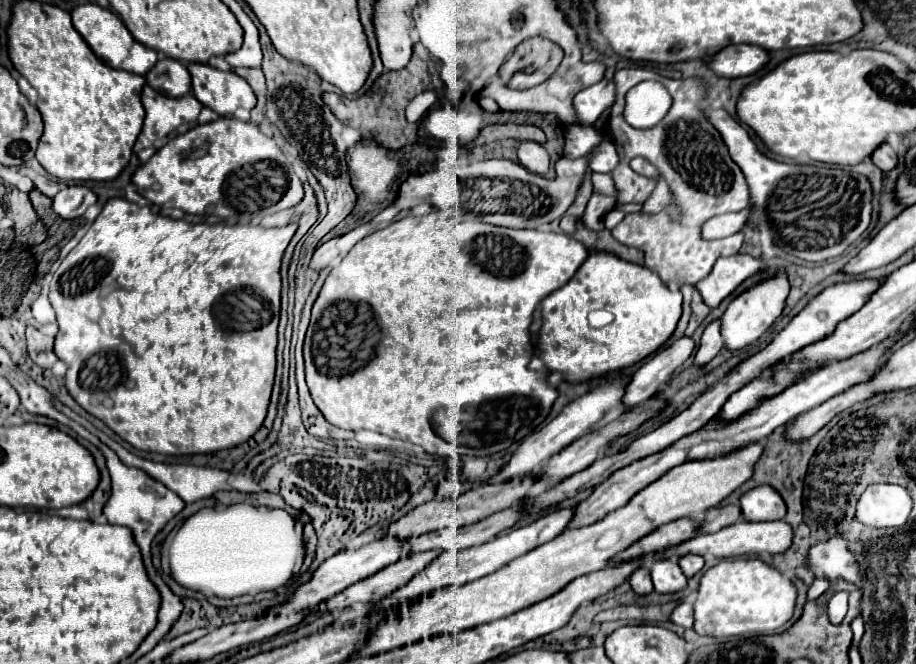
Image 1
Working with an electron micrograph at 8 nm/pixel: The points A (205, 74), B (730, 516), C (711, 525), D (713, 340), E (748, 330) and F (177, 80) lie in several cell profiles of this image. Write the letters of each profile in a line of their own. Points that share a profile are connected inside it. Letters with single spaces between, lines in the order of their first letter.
A
B C
D
E
F

